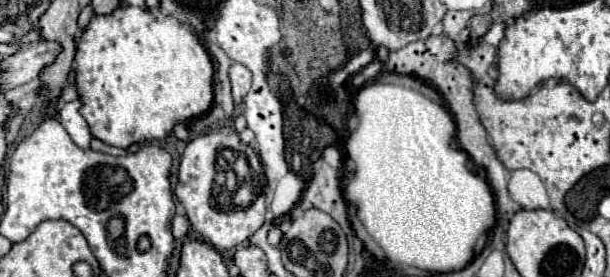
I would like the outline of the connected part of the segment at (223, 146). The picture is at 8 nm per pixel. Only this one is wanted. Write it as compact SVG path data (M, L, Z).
M216 127L192 139L178 169L176 197L186 209L186 217L194 231L204 235L218 249L242 245L264 223L264 173L260 157L252 147L246 147L234 127Z

